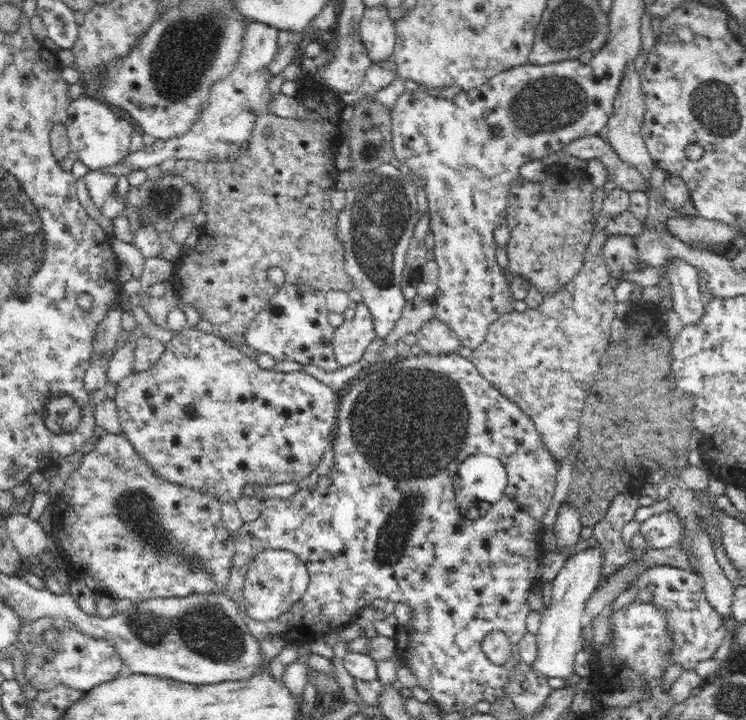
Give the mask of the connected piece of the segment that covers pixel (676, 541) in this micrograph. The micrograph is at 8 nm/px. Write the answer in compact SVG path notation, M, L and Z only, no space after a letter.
M672 510L654 514L641 524L639 531L646 540L646 548L665 549L682 545L686 539L687 527L678 514Z

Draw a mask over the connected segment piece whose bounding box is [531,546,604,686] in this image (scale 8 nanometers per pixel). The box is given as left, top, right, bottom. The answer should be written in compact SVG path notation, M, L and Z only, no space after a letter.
M602 547L588 548L582 552L572 554L570 558L566 561L564 567L560 570L560 573L552 581L552 596L551 601L544 609L540 611L541 619L540 625L538 627L538 634L535 635L537 641L537 655L536 660L531 665L533 672L536 674L541 674L548 678L563 678L566 685L579 685L583 686L583 681L576 682L572 680L572 675L574 674L573 662L576 656L576 652L580 649L580 641L582 638L583 630L583 619L584 606L586 602L590 600L592 592L598 587L600 577L602 576L602 560L604 560Z

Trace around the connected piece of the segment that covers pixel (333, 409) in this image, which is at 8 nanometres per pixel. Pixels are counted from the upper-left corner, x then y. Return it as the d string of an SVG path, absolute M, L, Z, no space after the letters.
M188 326L178 331L170 342L164 344L162 356L156 364L146 366L142 372L133 371L122 382L118 382L115 394L115 403L119 412L121 430L132 443L135 451L148 463L148 466L164 480L195 488L198 493L212 495L218 498L218 503L224 506L229 503L237 503L243 496L244 486L260 484L260 486L274 486L282 482L300 482L311 472L314 472L326 452L326 448L332 447L333 432L337 422L339 398L337 393L327 384L320 382L306 371L288 372L278 369L264 369L250 356L240 352L238 348L231 346L222 337L203 332L196 327Z

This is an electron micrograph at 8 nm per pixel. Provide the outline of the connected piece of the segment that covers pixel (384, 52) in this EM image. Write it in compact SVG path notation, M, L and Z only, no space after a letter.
M383 5L366 7L360 24L361 38L374 64L388 62L393 56L396 18Z

